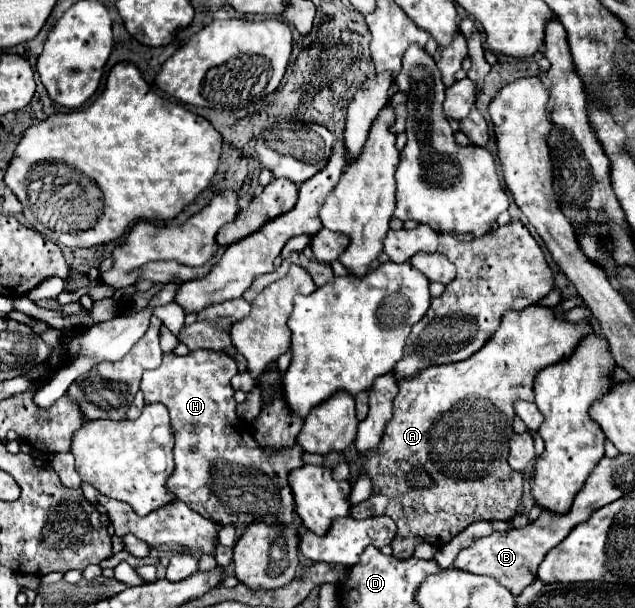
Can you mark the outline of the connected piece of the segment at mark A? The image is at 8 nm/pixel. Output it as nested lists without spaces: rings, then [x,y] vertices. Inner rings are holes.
[[[532,305],[524,307],[522,311],[508,311],[496,329],[496,335],[464,363],[426,367],[420,371],[420,375],[398,383],[400,393],[394,399],[394,415],[384,429],[380,445],[376,451],[372,449],[360,457],[362,469],[366,469],[366,475],[372,479],[372,495],[354,505],[350,515],[354,519],[368,519],[376,515],[388,515],[394,519],[398,535],[392,541],[392,549],[400,559],[412,557],[418,543],[430,543],[436,547],[446,545],[454,535],[464,531],[474,521],[510,521],[520,505],[524,483],[524,473],[514,471],[506,461],[508,439],[514,433],[512,405],[516,399],[534,399],[536,373],[552,363],[568,359],[578,343],[592,333],[596,331],[588,321],[570,323],[560,319],[552,307]],[[412,467],[424,467],[430,475],[434,475],[436,485],[432,489],[412,491],[406,483],[406,475]]]

